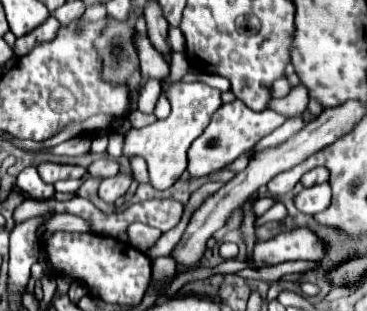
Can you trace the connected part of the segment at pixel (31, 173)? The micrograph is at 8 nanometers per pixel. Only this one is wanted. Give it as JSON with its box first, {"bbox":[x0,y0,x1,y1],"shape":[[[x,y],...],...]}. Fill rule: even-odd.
{"bbox":[16,166,54,200],"shape":[[[34,166],[24,168],[20,172],[20,176],[16,180],[16,186],[20,190],[24,190],[26,196],[30,196],[30,198],[44,198],[44,200],[48,200],[48,198],[54,196],[54,186],[42,182],[42,178],[38,176],[38,170]]]}

